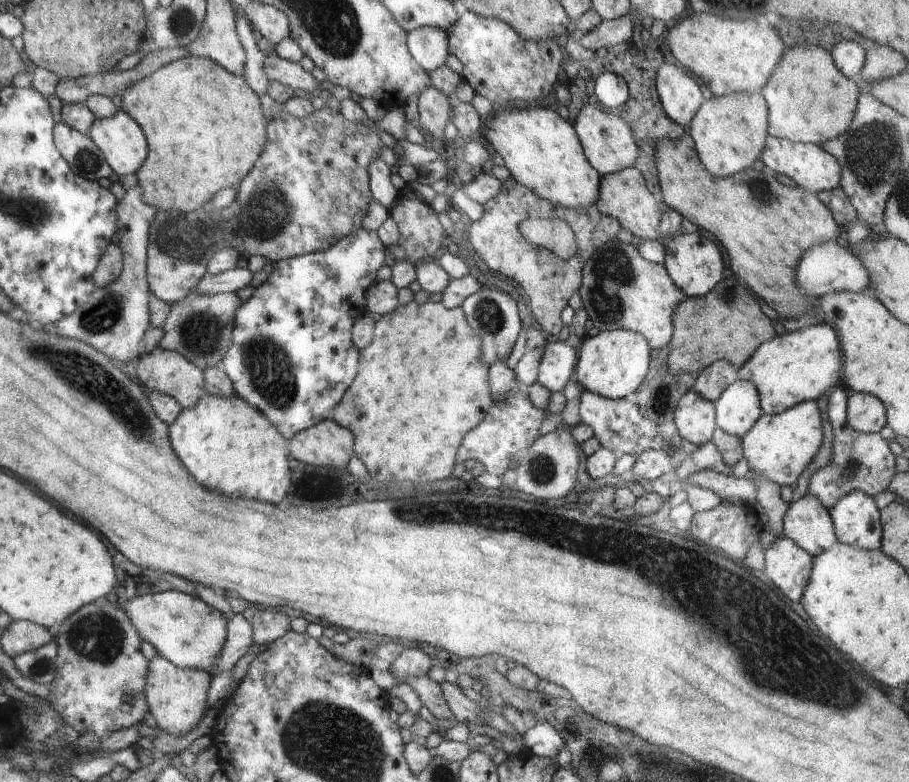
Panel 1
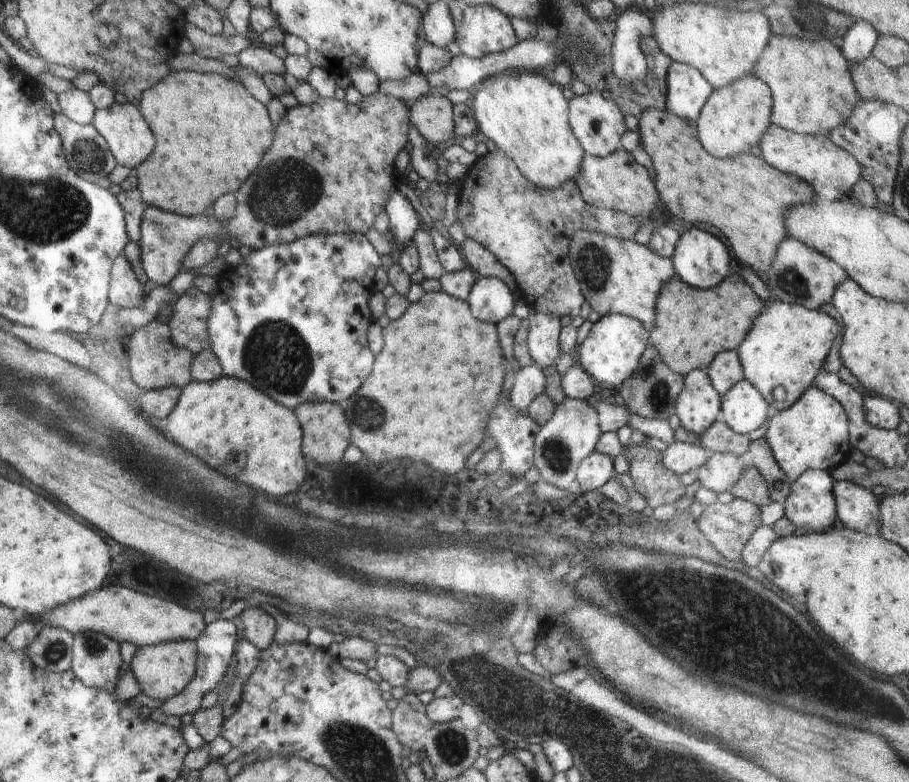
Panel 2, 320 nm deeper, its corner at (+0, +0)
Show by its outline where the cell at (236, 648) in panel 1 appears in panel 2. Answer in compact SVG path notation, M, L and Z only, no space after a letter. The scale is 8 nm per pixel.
M217 618L214 622L206 625L204 632L195 641L199 643L199 666L195 676L186 686L182 693L178 693L174 697L167 698L160 709L161 713L166 715L182 717L184 714L194 714L195 710L200 708L200 702L205 694L216 688L218 682L222 680L228 670L228 664L232 660L232 654L236 651L239 630L233 620Z

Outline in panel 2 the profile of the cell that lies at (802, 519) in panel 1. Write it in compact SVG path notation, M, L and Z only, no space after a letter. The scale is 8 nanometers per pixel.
M816 469L805 470L793 483L789 484L789 493L783 507L785 515L795 528L812 530L814 533L825 533L837 518L835 498L833 495L834 480L830 472Z

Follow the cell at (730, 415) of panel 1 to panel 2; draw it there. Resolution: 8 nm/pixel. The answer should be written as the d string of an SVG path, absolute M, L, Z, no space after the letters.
M744 379L722 396L721 412L724 422L734 432L748 435L766 420L768 404L760 391Z

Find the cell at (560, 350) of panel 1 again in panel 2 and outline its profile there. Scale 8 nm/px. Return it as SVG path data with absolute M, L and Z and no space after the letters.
M534 309L530 310L527 318L529 322L527 345L533 361L540 368L556 364L561 353L560 319L555 314L541 313Z

